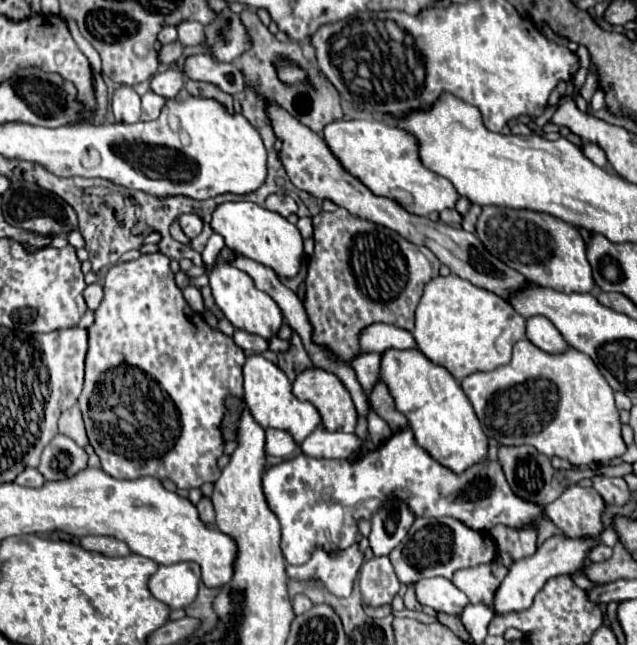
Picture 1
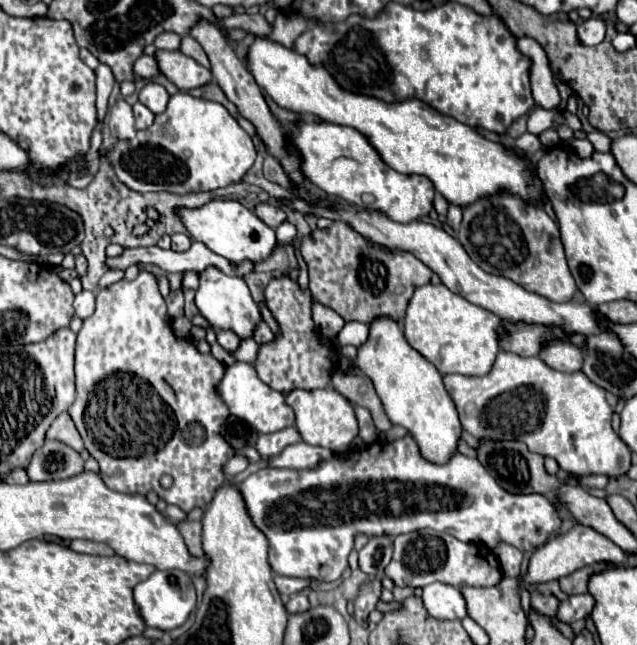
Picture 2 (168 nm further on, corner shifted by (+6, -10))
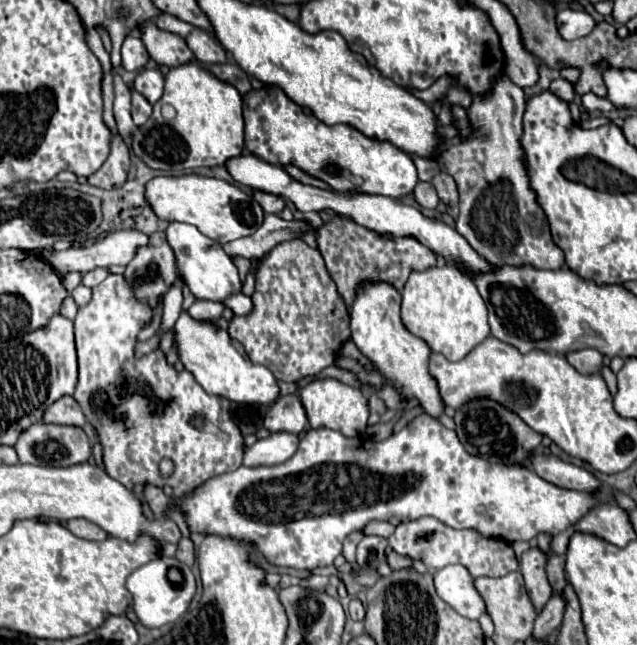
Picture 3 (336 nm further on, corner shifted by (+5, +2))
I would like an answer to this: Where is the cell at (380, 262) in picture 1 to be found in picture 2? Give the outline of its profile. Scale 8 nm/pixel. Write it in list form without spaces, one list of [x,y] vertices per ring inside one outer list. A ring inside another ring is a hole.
[[[333,222],[325,230],[313,230],[311,234],[303,236],[301,256],[309,268],[309,290],[313,294],[313,300],[333,308],[343,320],[357,320],[363,324],[369,324],[379,316],[391,316],[393,320],[401,322],[415,288],[421,284],[429,284],[433,276],[433,272],[413,254],[401,252],[401,250],[389,250],[385,246],[373,244],[365,240],[361,234],[357,234],[345,222]]]

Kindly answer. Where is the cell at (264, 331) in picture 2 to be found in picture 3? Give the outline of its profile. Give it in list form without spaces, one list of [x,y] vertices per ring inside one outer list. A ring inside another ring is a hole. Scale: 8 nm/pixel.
[[[244,294],[230,296],[230,300],[226,300],[224,304],[226,304],[236,316],[248,316],[248,314],[254,310],[252,298],[250,298],[250,296],[244,296]]]

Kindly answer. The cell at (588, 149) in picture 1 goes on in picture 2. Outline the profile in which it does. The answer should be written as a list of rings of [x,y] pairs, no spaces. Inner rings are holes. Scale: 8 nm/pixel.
[[[575,138],[575,140],[571,142],[571,146],[573,146],[573,150],[575,150],[581,158],[587,158],[587,156],[593,154],[593,146],[591,146],[591,142],[589,142],[587,138]]]

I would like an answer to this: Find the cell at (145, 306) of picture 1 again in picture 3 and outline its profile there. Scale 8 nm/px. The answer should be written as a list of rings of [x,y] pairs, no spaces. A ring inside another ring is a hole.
[[[110,274],[104,282],[94,286],[92,292],[94,294],[90,304],[82,306],[74,320],[80,372],[74,400],[80,404],[88,424],[98,434],[108,476],[122,482],[130,490],[136,484],[150,484],[158,488],[164,488],[168,484],[174,488],[174,498],[184,498],[206,480],[242,466],[244,440],[238,426],[230,418],[230,402],[220,396],[208,394],[188,370],[178,372],[174,366],[170,366],[166,362],[166,354],[160,348],[142,358],[134,354],[138,334],[152,324],[152,310],[148,302],[142,302],[134,296],[126,276]],[[162,458],[170,458],[176,466],[174,474],[168,480],[164,480],[158,472]]]

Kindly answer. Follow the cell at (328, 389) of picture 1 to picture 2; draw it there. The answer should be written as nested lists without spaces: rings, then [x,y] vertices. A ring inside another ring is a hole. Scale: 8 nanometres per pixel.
[[[323,388],[323,390],[293,390],[287,394],[287,404],[295,412],[295,428],[299,430],[301,438],[307,444],[323,446],[333,452],[343,452],[349,448],[351,440],[359,434],[357,418],[353,412],[351,402],[339,394],[335,388]]]

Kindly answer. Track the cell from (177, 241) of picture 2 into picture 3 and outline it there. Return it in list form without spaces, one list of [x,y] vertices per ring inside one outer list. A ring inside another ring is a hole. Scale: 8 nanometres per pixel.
[[[170,222],[168,230],[166,230],[166,236],[168,236],[168,244],[172,246],[172,250],[176,254],[178,272],[180,272],[184,284],[192,290],[192,294],[198,300],[224,302],[232,294],[242,292],[242,280],[238,276],[238,268],[226,256],[226,252],[222,252],[218,242],[204,236],[196,226],[182,224],[182,222]]]

